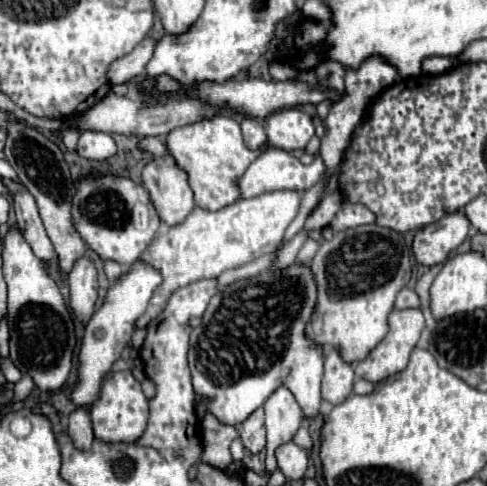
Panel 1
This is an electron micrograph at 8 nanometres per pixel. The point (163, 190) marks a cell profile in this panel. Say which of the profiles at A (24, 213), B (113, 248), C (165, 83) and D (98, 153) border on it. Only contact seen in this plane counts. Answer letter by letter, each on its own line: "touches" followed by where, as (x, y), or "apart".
A: apart
B: touches (153, 202)
C: apart
D: apart

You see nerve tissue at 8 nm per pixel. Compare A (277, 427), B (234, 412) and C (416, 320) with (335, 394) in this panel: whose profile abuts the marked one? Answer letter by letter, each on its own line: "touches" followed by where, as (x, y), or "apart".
A: apart
B: touches (321, 376)
C: touches (353, 371)

